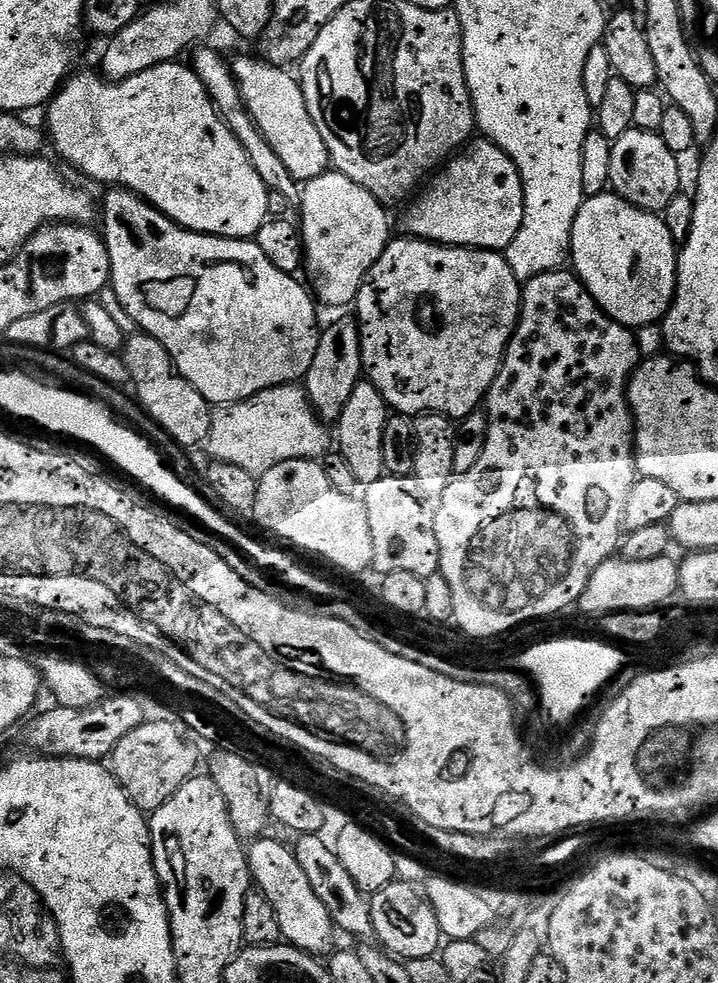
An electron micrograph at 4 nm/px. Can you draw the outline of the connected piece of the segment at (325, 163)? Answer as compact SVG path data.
M240 56L230 64L245 110L293 179L307 182L318 178L329 171L330 161L326 142L322 142L322 134L318 134L318 126L314 126L314 118L310 118L299 79L288 73L291 71L253 56Z

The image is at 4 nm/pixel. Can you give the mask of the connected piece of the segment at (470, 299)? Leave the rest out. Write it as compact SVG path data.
M389 239L386 250L382 250L378 262L374 262L367 278L364 279L360 293L356 295L354 316L360 325L363 375L366 377L367 383L373 384L378 390L378 394L382 394L382 398L393 413L403 414L409 418L425 414L447 416L449 420L459 422L485 403L490 386L502 366L504 351L508 348L508 342L511 340L513 332L516 331L516 321L520 319L522 284L516 279L514 270L510 270L507 255L501 254L499 251L487 248L454 248L433 244L431 240L403 239Z

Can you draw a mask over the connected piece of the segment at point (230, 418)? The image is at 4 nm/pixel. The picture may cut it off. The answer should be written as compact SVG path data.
M299 383L280 384L277 388L267 388L248 400L239 400L236 404L220 406L213 411L210 434L206 441L209 457L212 460L230 462L234 466L242 466L242 470L250 470L263 474L278 462L287 460L316 460L329 451L330 432L325 421L321 420L308 400L308 394Z

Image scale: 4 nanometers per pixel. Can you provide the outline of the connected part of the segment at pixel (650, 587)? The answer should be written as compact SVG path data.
M667 555L654 558L650 562L630 562L623 558L613 558L602 562L590 578L586 590L580 596L578 608L584 616L605 616L611 612L642 612L656 610L672 595L677 595L680 587L680 570L677 561L668 560Z

